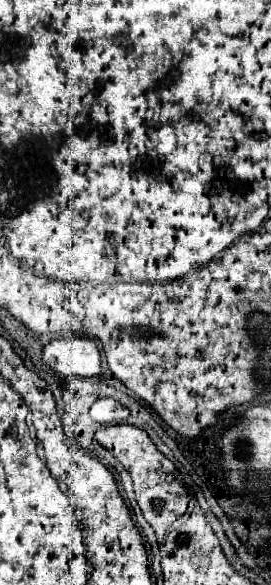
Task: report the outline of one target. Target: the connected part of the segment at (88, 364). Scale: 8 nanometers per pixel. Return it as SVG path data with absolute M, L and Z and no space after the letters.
M59 338L43 348L43 362L63 374L91 378L101 370L99 348L93 338Z

